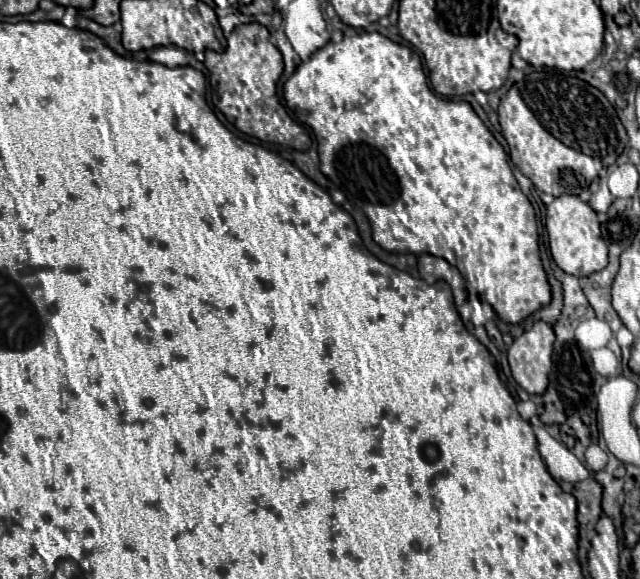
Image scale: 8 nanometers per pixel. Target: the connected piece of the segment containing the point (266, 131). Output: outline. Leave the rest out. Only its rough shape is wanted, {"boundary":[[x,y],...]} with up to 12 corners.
{"boundary":[[258,22],[206,50],[212,104],[262,142],[310,148],[276,94],[280,50]]}

